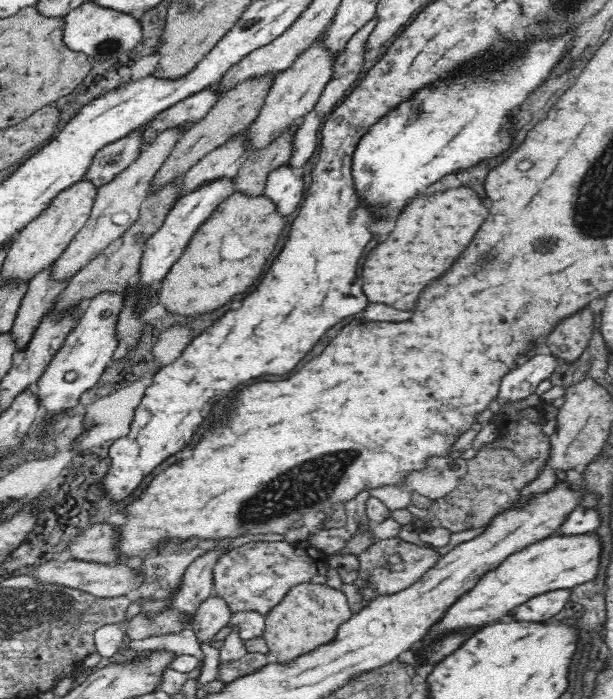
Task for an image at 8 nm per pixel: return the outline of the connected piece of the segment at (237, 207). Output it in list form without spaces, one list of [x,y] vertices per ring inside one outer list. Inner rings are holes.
[[[236,191],[204,222],[168,275],[160,282],[158,297],[166,310],[176,314],[198,314],[198,310],[214,310],[228,302],[234,294],[246,292],[264,272],[268,256],[274,252],[282,234],[284,216],[272,198],[262,193],[251,196]]]

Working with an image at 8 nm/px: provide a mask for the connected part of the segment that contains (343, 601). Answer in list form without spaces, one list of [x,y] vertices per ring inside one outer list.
[[[306,583],[293,586],[290,588],[290,592],[284,596],[284,600],[278,606],[272,608],[265,616],[263,639],[268,645],[268,654],[276,664],[283,664],[284,666],[286,664],[294,664],[294,660],[297,660],[308,652],[314,652],[316,648],[320,648],[320,646],[334,640],[338,628],[347,620],[350,620],[352,615],[353,612],[347,603],[346,595],[341,589],[336,590],[327,584]]]

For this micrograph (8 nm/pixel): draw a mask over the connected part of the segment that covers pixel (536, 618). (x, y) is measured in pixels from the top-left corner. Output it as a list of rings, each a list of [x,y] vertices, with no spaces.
[[[554,590],[538,595],[514,608],[509,619],[516,622],[548,622],[552,616],[565,609],[570,603],[569,590]]]

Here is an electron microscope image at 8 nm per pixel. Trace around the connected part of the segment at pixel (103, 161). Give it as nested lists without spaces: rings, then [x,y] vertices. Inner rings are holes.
[[[148,123],[141,124],[124,138],[102,147],[94,155],[90,168],[85,174],[86,179],[92,179],[94,184],[100,188],[126,170],[145,147],[144,130],[146,130],[146,126]]]

